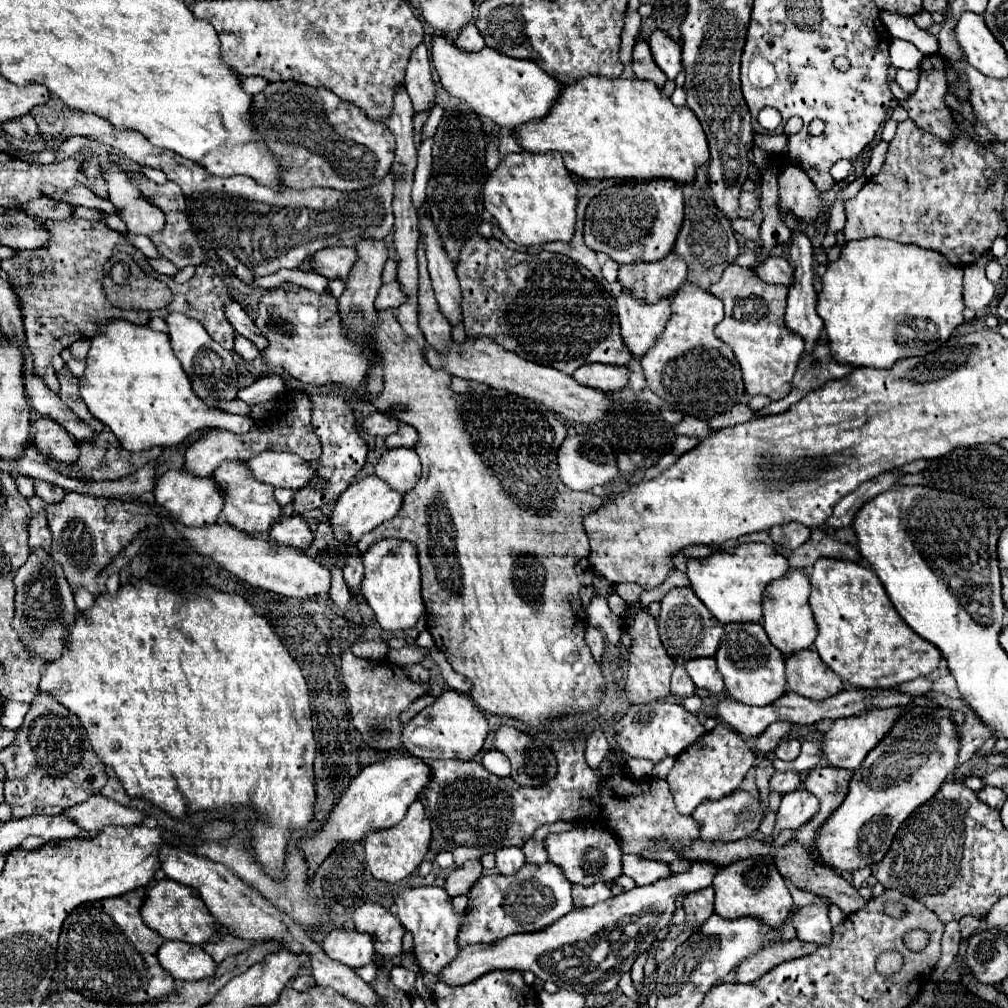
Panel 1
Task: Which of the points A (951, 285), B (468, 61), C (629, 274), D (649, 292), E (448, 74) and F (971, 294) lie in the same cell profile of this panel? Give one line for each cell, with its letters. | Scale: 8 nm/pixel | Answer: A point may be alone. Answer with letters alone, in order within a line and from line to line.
A
B E
C D
F

